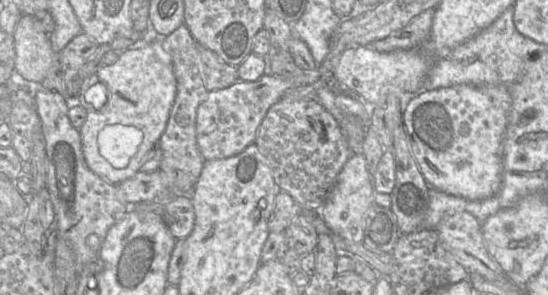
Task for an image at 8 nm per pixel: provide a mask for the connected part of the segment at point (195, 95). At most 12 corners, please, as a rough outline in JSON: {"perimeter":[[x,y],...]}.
{"perimeter":[[184,23],[161,46],[177,92],[157,143],[159,169],[190,195],[206,162],[198,106],[209,92],[199,44]]}

